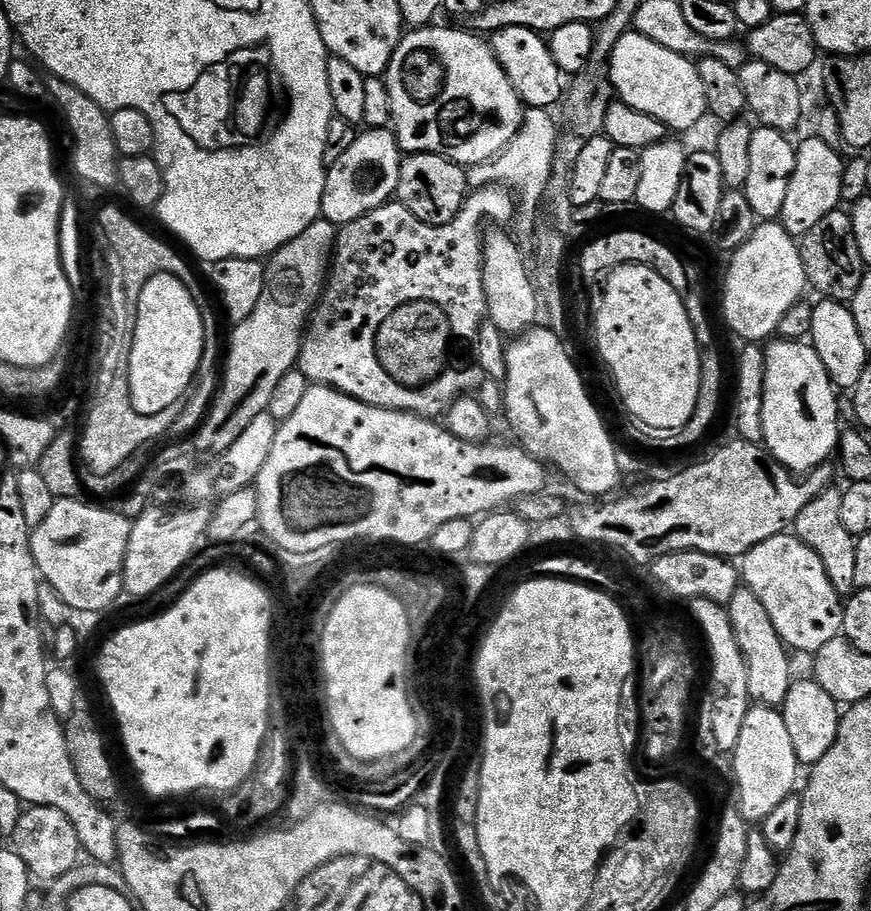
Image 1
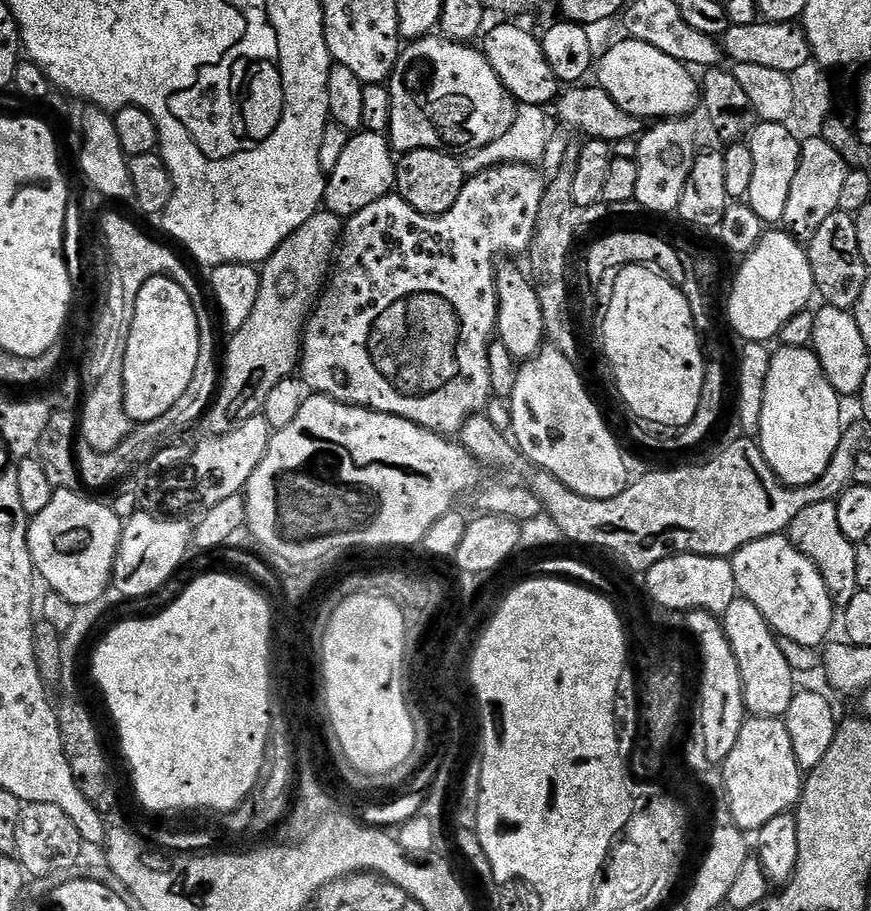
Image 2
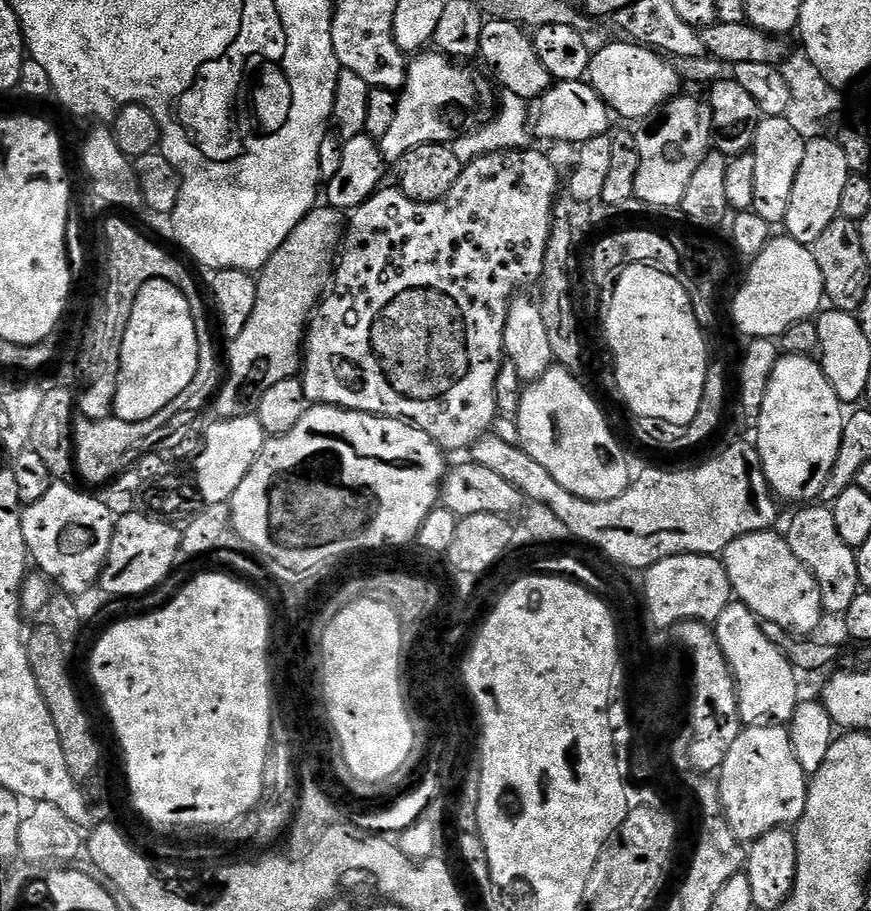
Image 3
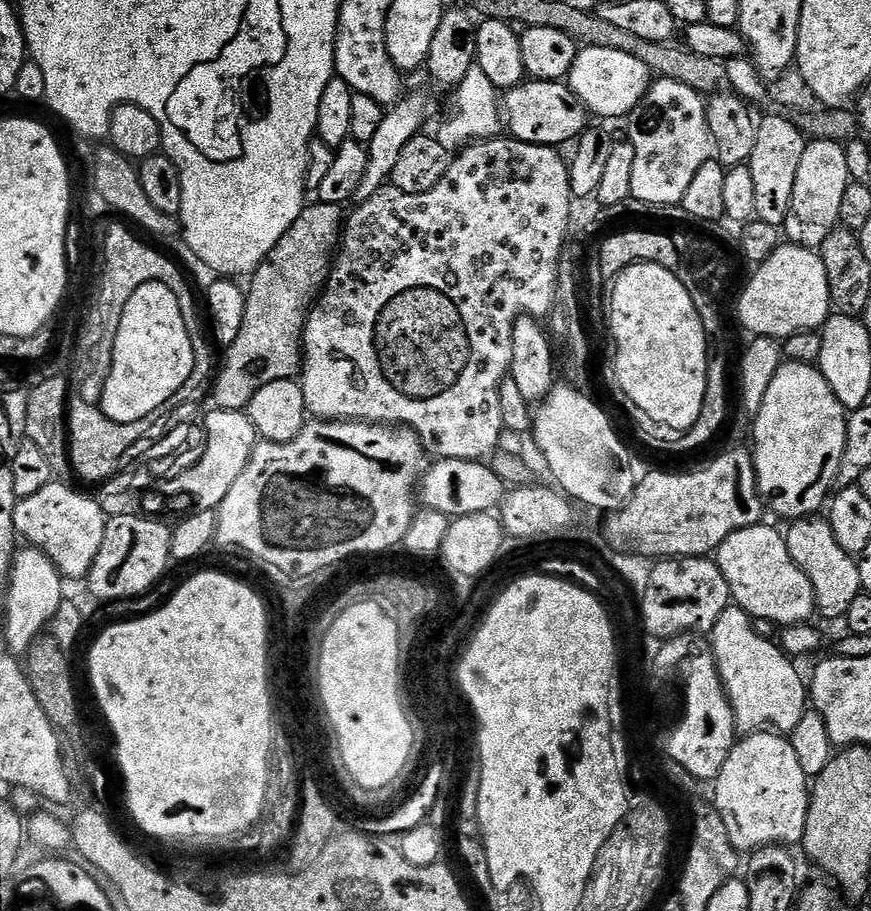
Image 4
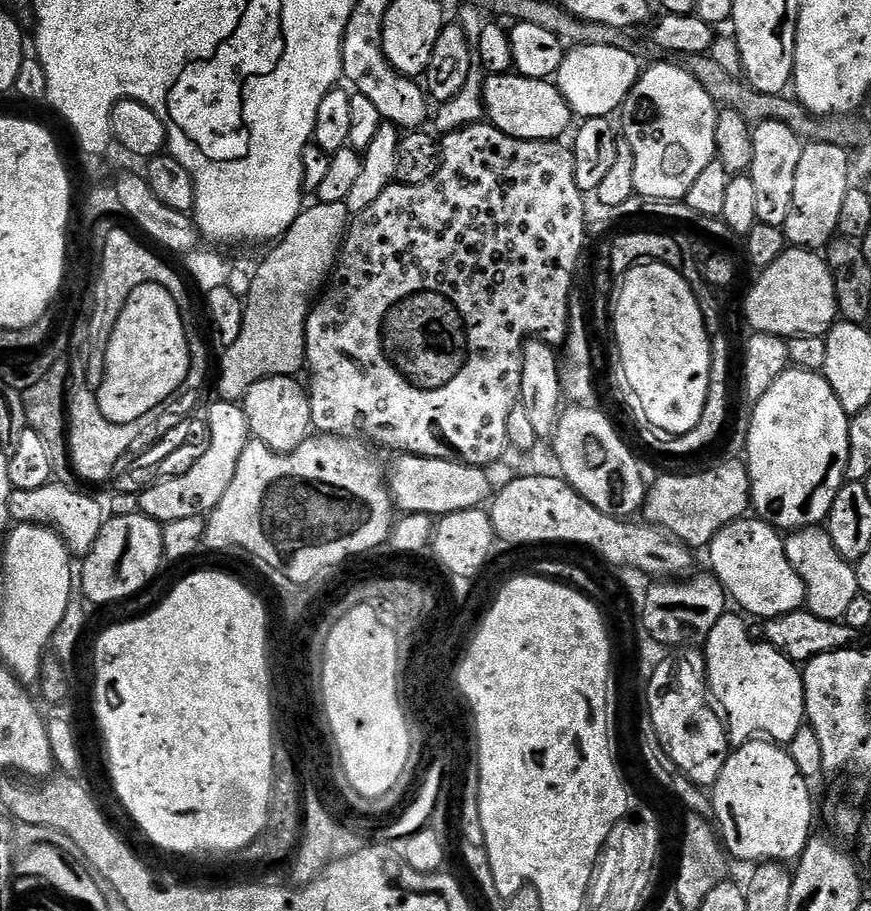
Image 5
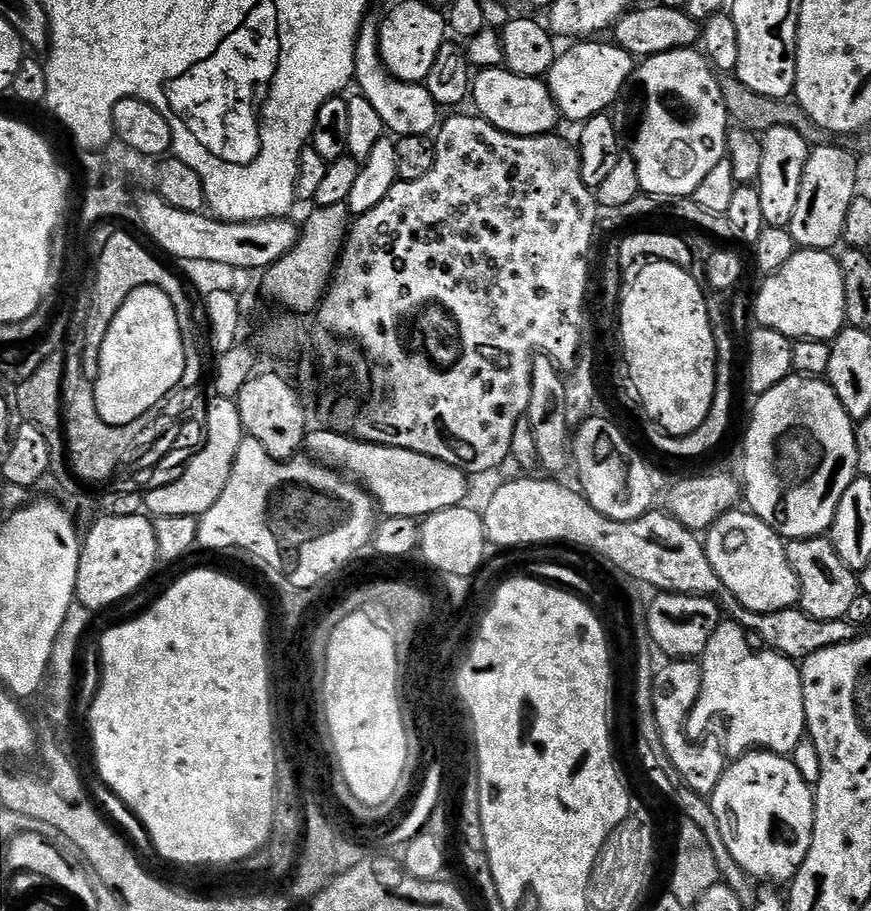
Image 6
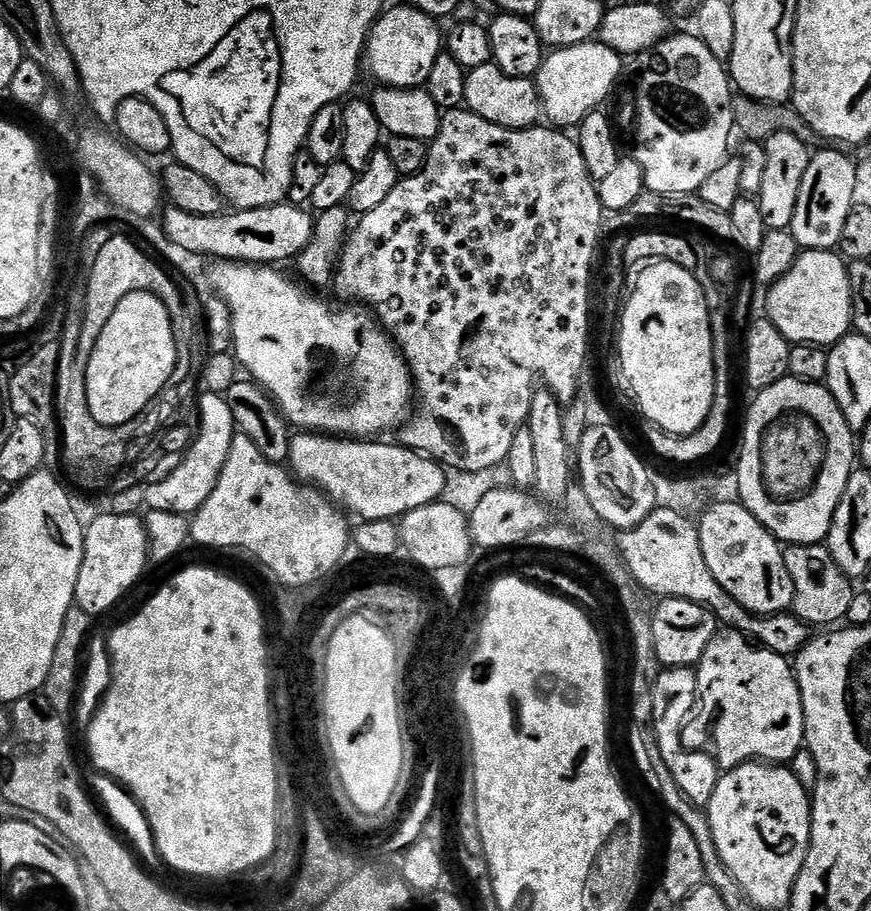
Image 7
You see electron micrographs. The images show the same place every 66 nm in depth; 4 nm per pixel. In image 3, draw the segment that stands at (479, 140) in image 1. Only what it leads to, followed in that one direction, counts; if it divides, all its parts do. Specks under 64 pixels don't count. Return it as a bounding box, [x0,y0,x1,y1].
[379,50,478,162]

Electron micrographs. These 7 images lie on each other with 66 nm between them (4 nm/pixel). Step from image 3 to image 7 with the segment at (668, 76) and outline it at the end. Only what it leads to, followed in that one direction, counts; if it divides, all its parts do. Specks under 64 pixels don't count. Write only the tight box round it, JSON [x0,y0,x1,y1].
[534,42,622,130]

